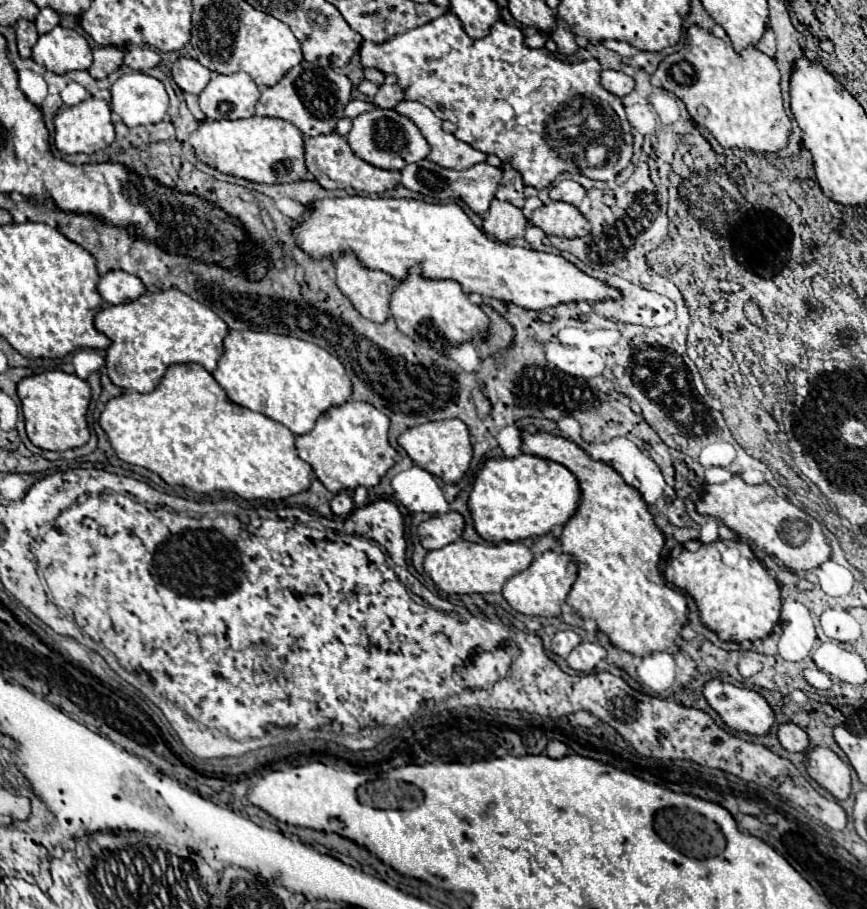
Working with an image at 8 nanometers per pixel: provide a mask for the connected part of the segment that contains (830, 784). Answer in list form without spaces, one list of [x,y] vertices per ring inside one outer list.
[[[812,747],[806,751],[808,775],[830,791],[836,799],[844,801],[850,795],[850,769],[848,765],[828,747]]]

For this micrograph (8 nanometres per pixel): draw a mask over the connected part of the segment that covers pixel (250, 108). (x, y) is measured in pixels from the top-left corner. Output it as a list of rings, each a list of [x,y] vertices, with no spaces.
[[[242,71],[232,75],[214,73],[198,95],[198,103],[210,119],[248,119],[254,115],[258,97],[258,87],[250,75]]]

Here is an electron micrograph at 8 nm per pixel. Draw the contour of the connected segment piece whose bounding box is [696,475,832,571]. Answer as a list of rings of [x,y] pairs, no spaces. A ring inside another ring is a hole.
[[[732,475],[732,479],[726,483],[706,485],[704,495],[696,501],[696,511],[700,515],[718,517],[734,533],[750,539],[758,549],[774,555],[782,565],[794,571],[810,571],[832,555],[820,523],[806,511],[792,505],[788,499],[780,497],[768,483],[748,485],[740,475]]]

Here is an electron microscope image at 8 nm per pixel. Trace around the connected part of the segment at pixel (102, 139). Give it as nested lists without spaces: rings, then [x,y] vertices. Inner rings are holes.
[[[90,97],[74,107],[64,107],[58,111],[54,119],[56,135],[54,145],[60,153],[74,155],[74,153],[94,153],[98,149],[108,147],[114,141],[114,125],[110,119],[110,103],[106,99]]]

